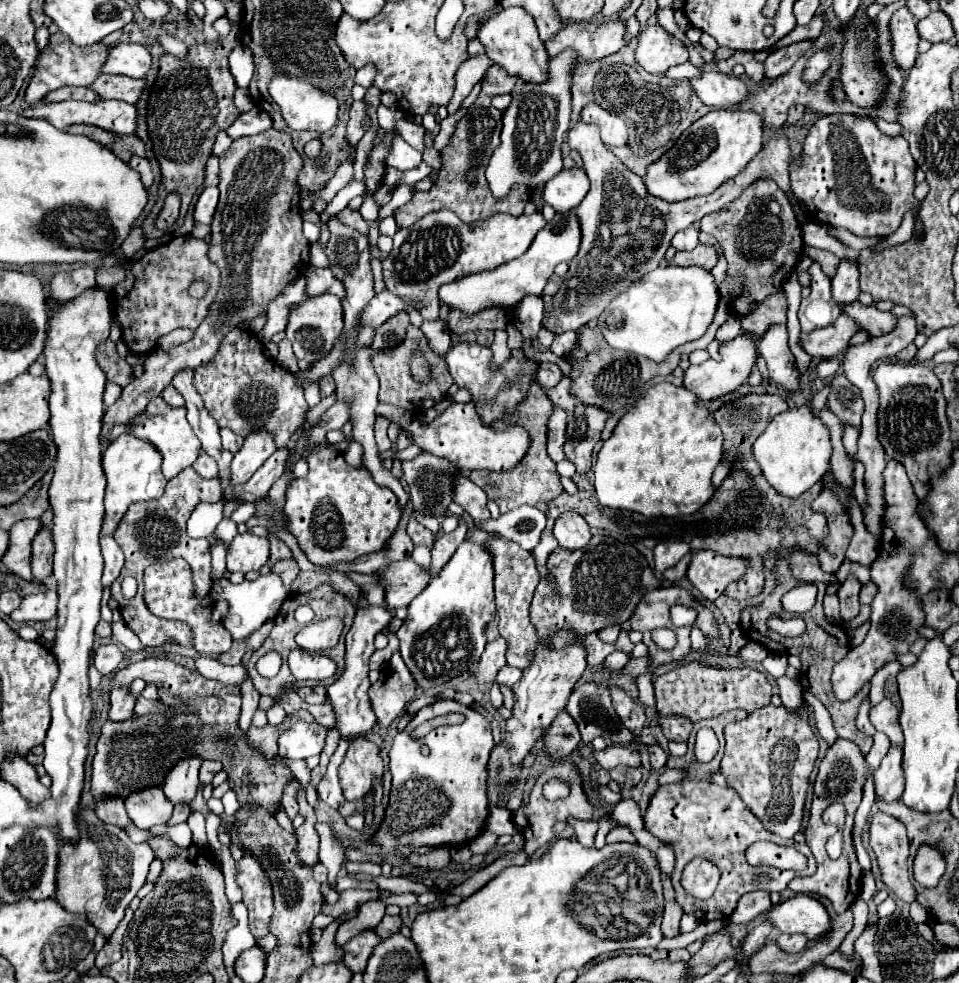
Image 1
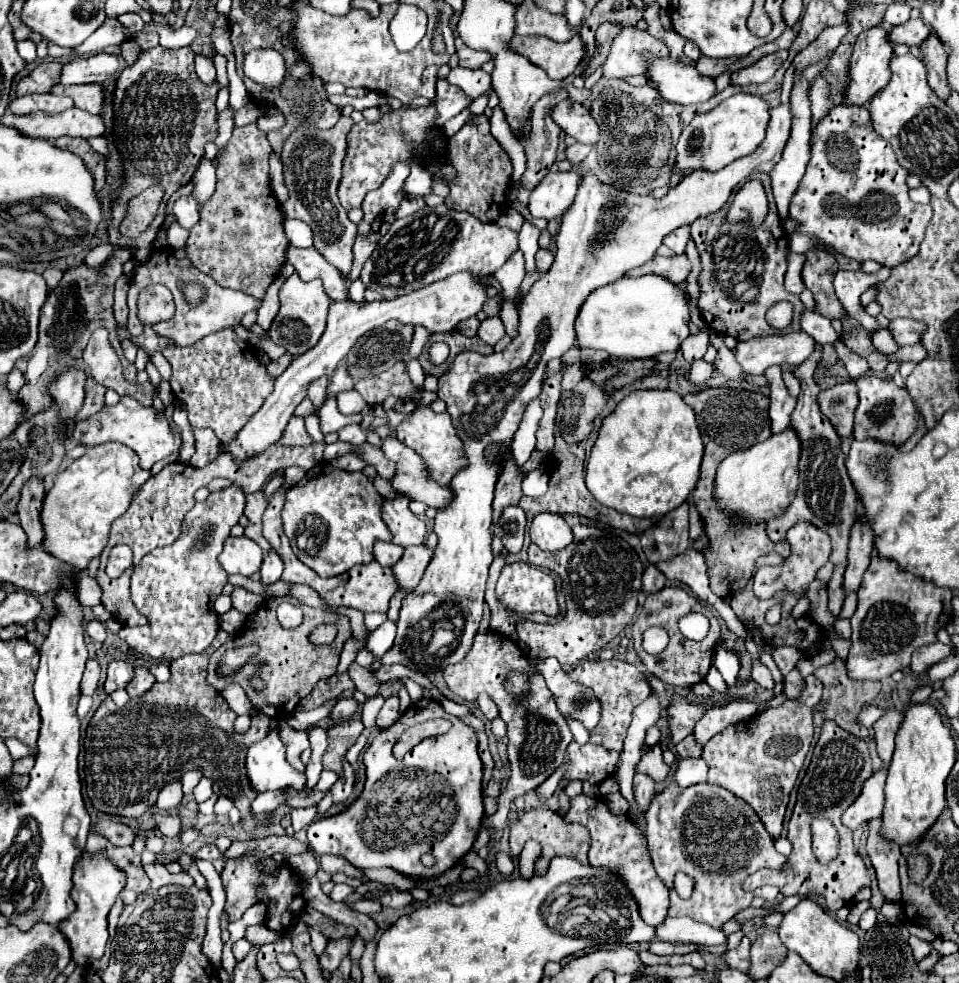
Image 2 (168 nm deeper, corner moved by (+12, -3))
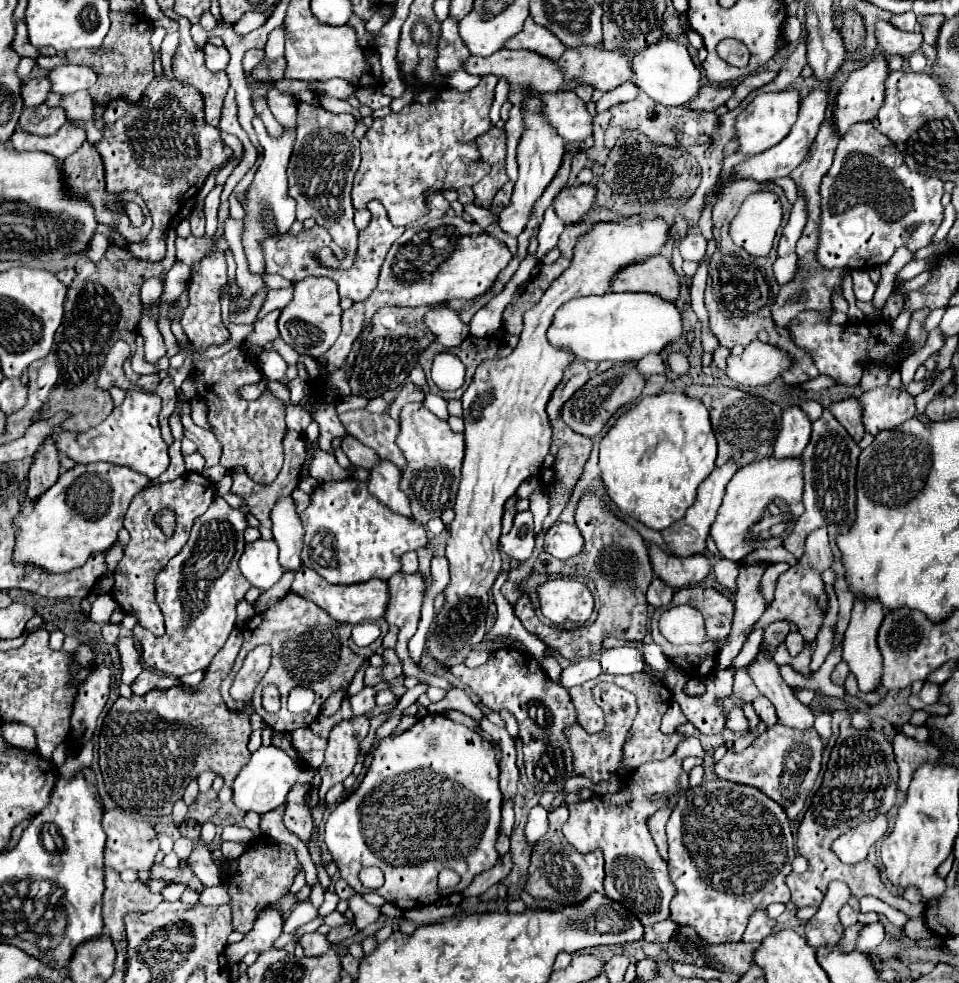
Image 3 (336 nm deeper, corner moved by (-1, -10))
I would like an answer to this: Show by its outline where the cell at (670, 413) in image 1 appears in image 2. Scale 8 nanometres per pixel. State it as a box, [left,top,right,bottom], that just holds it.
[585,391,703,517]

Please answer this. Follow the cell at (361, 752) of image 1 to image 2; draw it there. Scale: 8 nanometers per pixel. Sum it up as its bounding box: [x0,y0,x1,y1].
[323,719,363,771]

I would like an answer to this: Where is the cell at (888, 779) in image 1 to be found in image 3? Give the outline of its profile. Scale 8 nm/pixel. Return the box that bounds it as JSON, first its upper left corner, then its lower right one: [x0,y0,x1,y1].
[832,814,888,864]

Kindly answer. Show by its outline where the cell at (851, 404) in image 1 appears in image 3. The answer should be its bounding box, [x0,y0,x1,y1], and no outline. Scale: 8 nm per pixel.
[828,398,864,442]

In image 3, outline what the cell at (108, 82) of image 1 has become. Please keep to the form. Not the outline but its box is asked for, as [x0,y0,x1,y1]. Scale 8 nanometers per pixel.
[60,90,94,122]

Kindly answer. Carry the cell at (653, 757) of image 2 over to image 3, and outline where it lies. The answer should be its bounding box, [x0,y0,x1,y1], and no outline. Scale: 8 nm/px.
[562,738,704,926]

